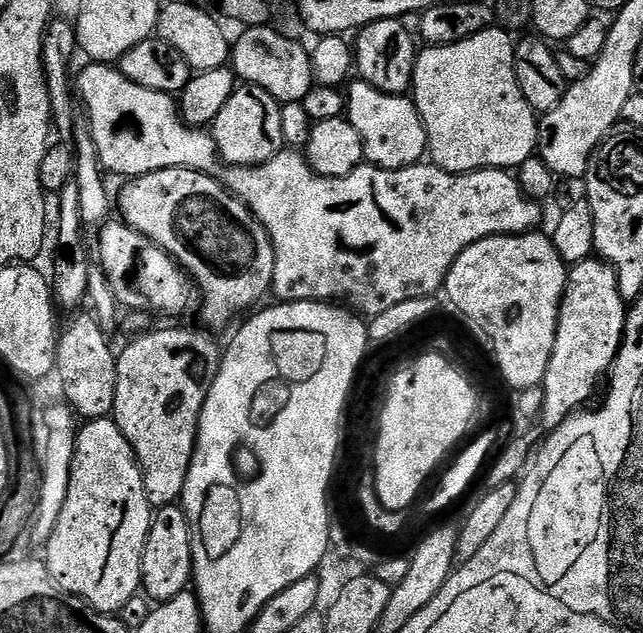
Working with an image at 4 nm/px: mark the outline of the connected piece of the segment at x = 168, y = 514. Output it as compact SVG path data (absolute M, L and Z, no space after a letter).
M168 504L155 509L142 554L140 582L143 595L148 595L152 602L174 598L192 584L192 535L183 507Z

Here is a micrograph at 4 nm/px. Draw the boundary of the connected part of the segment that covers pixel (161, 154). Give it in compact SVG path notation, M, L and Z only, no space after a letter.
M95 62L85 63L85 68L81 70L80 77L76 76L74 88L84 99L84 108L88 111L86 123L92 130L94 146L98 150L100 167L105 173L113 172L116 176L123 178L135 178L145 176L158 170L167 168L189 168L195 172L205 172L208 176L218 177L221 184L228 189L231 195L235 196L249 213L256 215L255 223L263 228L272 243L274 250L274 278L272 279L271 291L276 292L275 299L280 302L291 302L294 300L318 300L321 302L339 302L343 307L359 314L364 318L371 318L382 314L382 310L390 310L390 306L398 306L398 302L406 302L410 298L426 296L435 297L444 287L444 280L448 277L448 270L458 254L466 250L474 242L485 240L491 236L517 236L520 232L531 232L537 227L540 220L541 205L535 200L529 200L524 195L524 191L518 186L515 175L511 171L503 168L483 168L477 172L447 172L436 167L431 162L421 162L411 164L408 168L399 168L391 172L385 168L374 168L371 166L361 166L354 169L350 174L342 178L326 178L320 176L309 165L303 155L296 150L281 150L274 158L270 158L261 164L255 164L253 168L237 168L235 166L222 167L220 153L216 150L216 143L212 141L211 135L204 128L194 128L191 124L185 124L181 119L177 101L167 92L158 90L146 90L146 86L138 86L138 82L130 82L120 72L119 67L111 64L97 64Z

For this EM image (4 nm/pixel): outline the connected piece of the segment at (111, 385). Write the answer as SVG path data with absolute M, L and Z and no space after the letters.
M80 310L69 316L72 317L65 328L63 325L56 342L54 376L60 379L63 399L81 421L103 420L111 417L114 406L114 390L118 382L117 353L114 348L112 352L108 345L109 335L91 311Z

